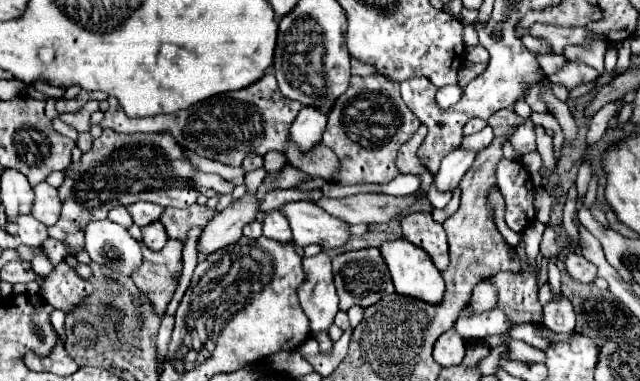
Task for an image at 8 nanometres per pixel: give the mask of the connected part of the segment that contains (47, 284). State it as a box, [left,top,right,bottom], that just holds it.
[40,262,92,314]

